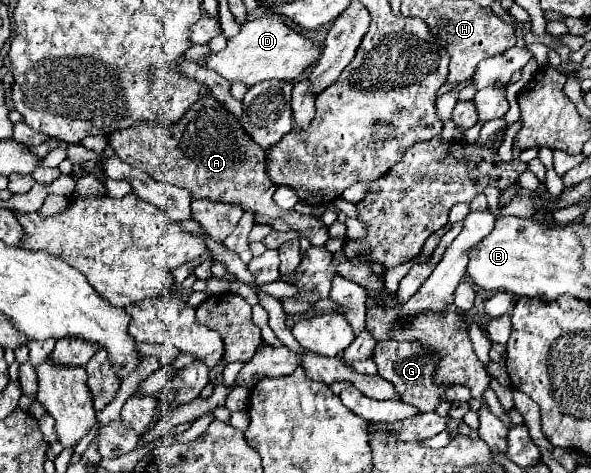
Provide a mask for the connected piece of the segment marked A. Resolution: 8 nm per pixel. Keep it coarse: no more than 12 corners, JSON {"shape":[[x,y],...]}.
{"shape":[[211,93],[177,123],[113,133],[121,161],[239,205],[315,247],[321,219],[275,205],[263,151]]}

